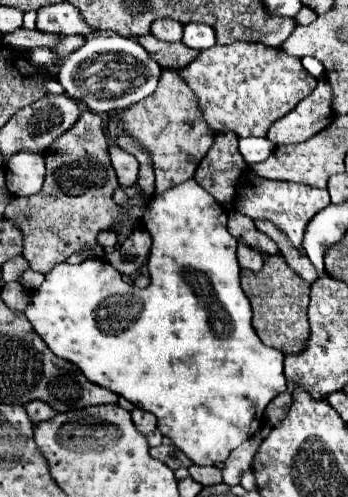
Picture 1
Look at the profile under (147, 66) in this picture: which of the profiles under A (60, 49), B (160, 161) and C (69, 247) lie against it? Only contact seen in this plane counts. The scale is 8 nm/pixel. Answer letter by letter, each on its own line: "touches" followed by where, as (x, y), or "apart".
A: touches (67, 55)
B: touches (145, 97)
C: touches (93, 111)

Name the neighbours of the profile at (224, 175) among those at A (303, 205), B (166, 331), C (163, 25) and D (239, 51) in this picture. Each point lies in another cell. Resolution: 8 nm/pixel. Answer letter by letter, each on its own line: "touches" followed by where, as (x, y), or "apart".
A: touches (237, 182)
B: touches (209, 193)
C: apart
D: touches (228, 131)

